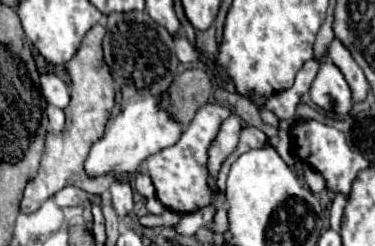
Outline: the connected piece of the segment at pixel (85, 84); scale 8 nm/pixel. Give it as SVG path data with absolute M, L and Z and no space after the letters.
M94 25L86 33L76 57L68 63L68 73L72 79L72 101L64 109L66 127L58 135L48 133L46 149L44 149L44 155L40 161L40 171L24 189L24 199L20 203L22 213L34 213L46 199L56 195L66 185L80 187L90 195L102 195L108 191L110 183L114 181L114 177L90 179L84 171L84 161L90 153L90 147L94 145L94 141L98 141L104 135L104 129L106 129L106 123L108 123L108 117L110 117L110 111L112 111L114 99L116 99L114 81L112 81L108 65L104 63L102 47L100 47L104 33L106 33L106 29L102 25Z

